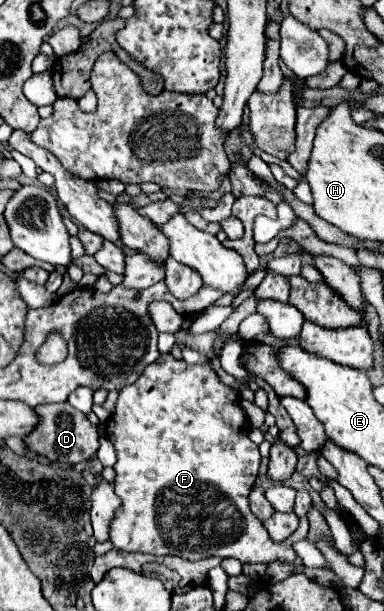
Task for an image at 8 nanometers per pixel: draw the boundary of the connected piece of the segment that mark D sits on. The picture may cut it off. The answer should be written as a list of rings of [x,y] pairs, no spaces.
[[[68,402],[62,404],[42,404],[36,406],[36,412],[40,416],[40,424],[36,426],[36,432],[26,436],[26,446],[38,454],[48,456],[54,462],[68,462],[78,464],[82,460],[88,460],[98,450],[98,432],[96,426],[92,426],[80,410],[70,406]]]

